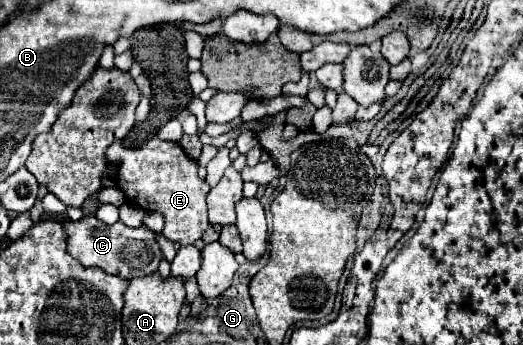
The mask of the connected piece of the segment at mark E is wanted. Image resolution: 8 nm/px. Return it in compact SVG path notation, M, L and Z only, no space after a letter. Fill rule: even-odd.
M159 137L149 139L143 147L131 149L121 141L107 149L109 163L117 165L117 185L123 189L127 201L147 211L159 211L165 217L163 235L179 245L191 245L209 227L205 197L209 193L207 181L199 179L199 163L189 159L179 143L161 141Z

